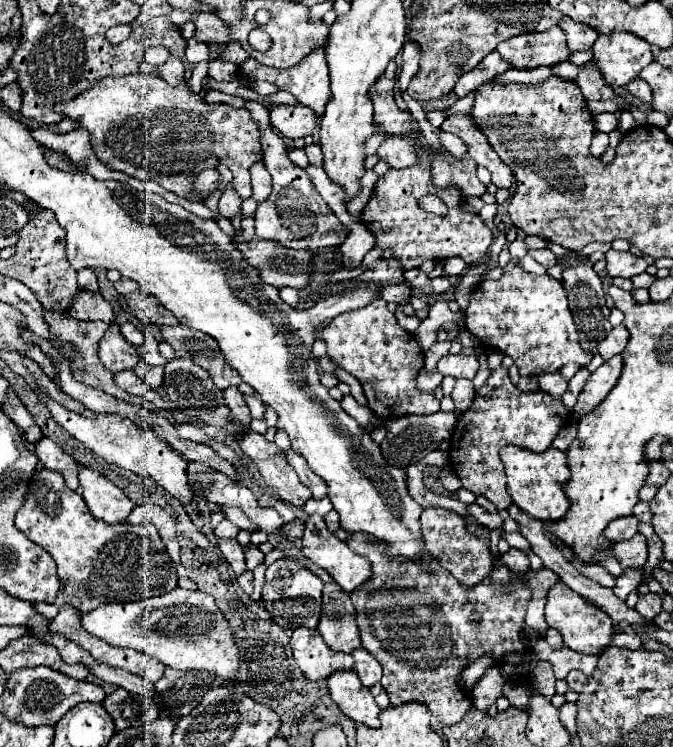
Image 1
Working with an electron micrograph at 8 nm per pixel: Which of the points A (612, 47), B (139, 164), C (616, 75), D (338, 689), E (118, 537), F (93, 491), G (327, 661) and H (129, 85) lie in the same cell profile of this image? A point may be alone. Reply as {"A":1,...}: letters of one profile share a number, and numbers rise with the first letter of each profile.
{"A":1,"B":2,"C":1,"D":3,"E":4,"F":5,"G":6,"H":2}

